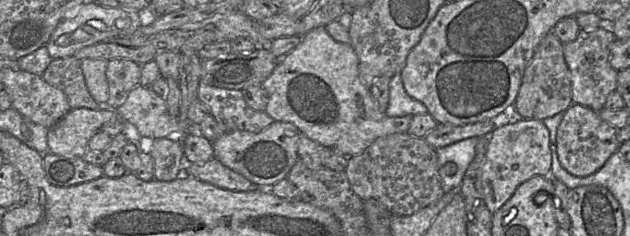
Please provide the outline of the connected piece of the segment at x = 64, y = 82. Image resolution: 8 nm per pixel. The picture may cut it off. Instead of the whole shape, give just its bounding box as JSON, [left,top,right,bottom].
[41,56,100,109]

